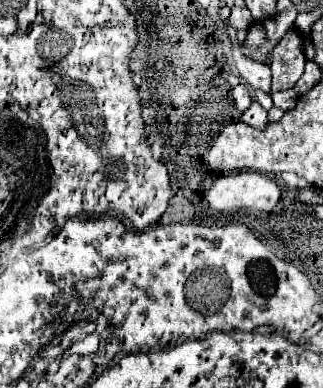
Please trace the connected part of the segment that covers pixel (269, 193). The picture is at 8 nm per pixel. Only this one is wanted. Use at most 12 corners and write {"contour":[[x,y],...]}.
{"contour":[[259,172],[221,176],[207,194],[211,208],[273,210],[275,178]]}

